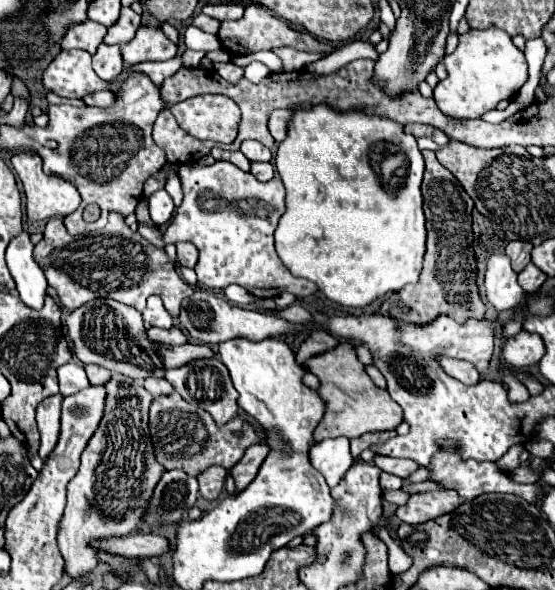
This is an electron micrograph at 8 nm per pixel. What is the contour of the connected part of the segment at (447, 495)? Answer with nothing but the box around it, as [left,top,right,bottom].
[397,489,461,525]

